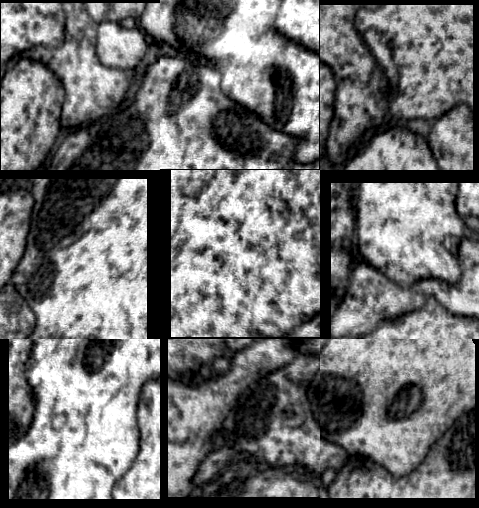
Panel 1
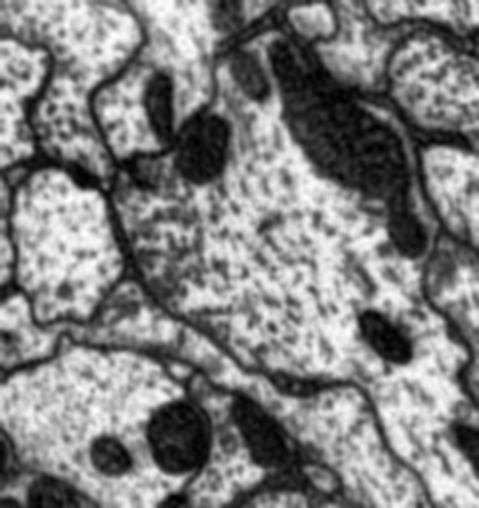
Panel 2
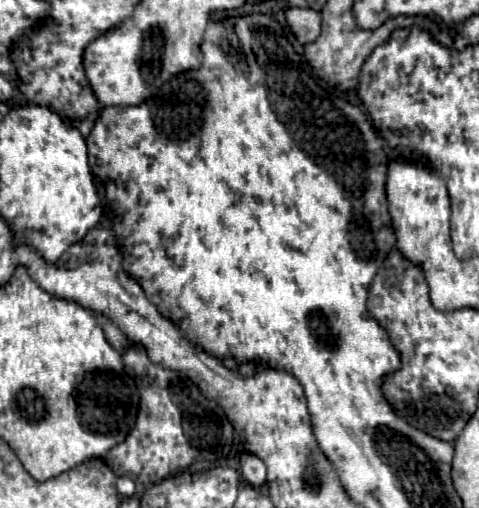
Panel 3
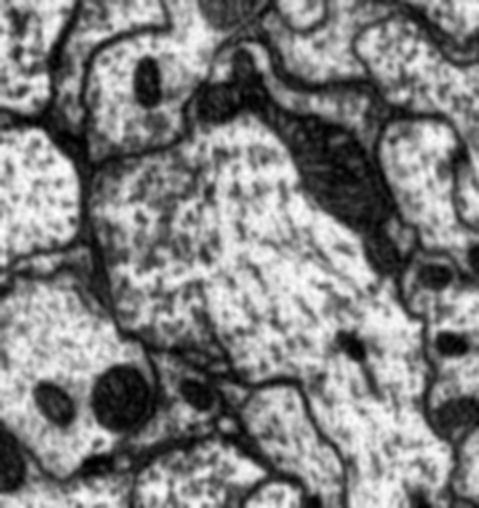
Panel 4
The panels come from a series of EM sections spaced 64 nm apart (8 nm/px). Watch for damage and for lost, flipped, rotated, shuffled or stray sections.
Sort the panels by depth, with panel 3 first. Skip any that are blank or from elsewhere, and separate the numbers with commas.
3, 2, 1, 4

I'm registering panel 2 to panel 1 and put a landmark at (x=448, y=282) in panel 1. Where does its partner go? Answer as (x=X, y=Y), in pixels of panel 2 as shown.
(x=44, y=328)

